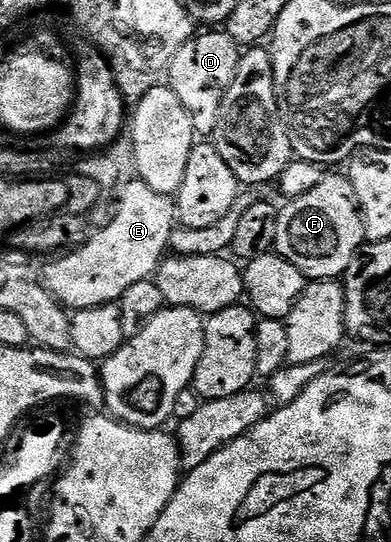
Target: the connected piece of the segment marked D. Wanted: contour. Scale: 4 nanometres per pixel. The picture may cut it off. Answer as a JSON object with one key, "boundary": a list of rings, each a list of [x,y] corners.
{"boundary":[[[204,31],[204,34],[194,35],[182,46],[172,61],[166,67],[166,84],[178,95],[182,107],[192,120],[192,128],[201,138],[211,138],[214,127],[218,123],[218,111],[222,111],[222,99],[234,83],[234,75],[238,71],[238,63],[242,56],[241,46],[230,39],[226,31]]]}

